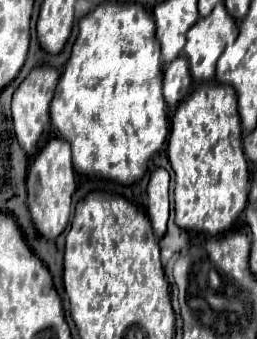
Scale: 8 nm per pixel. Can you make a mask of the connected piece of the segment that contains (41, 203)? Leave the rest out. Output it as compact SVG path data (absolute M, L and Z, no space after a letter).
M51 139L31 161L27 175L27 205L31 221L43 239L57 239L69 223L71 197L75 193L75 171L72 164L72 148L63 139Z

